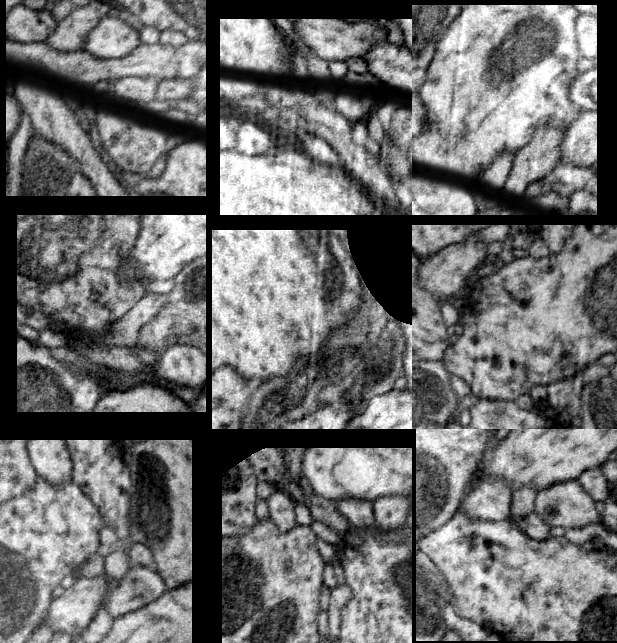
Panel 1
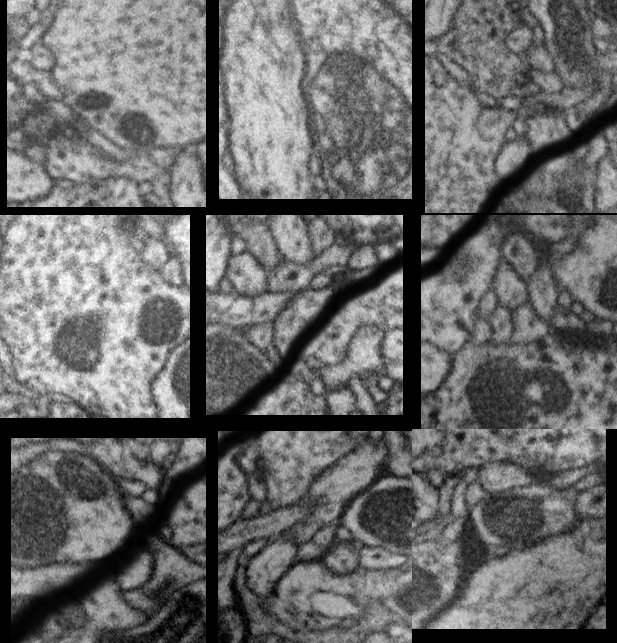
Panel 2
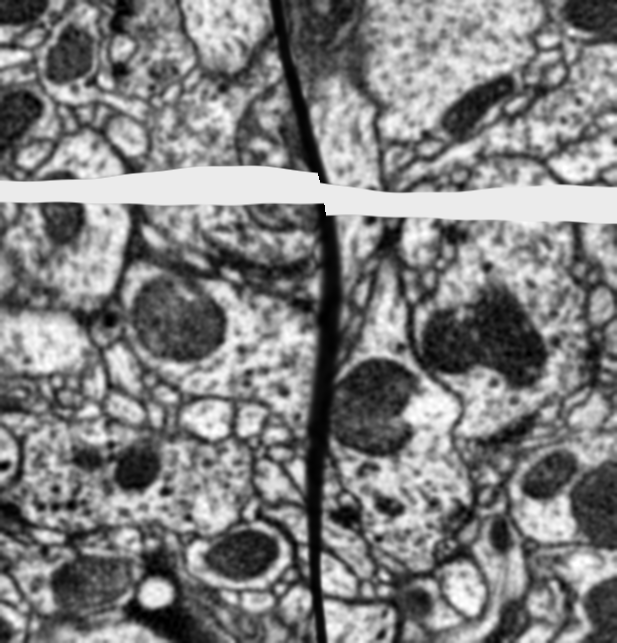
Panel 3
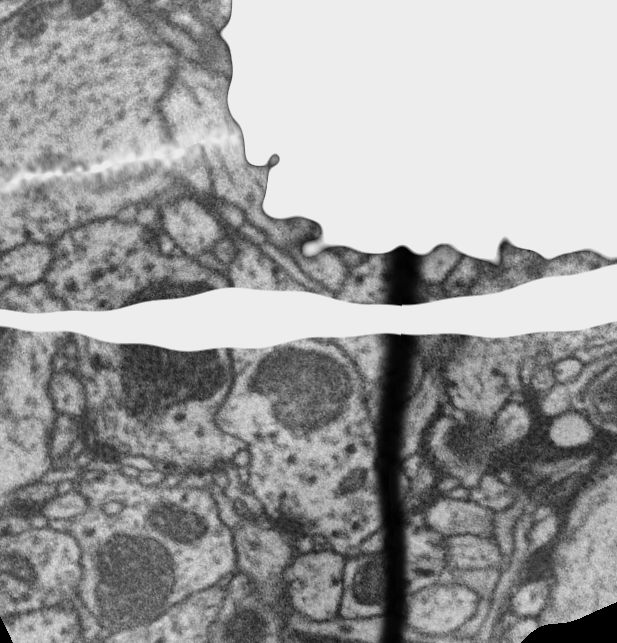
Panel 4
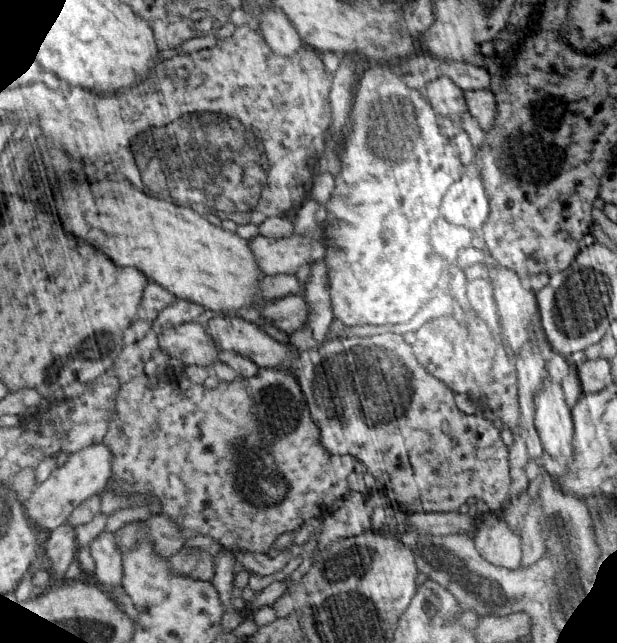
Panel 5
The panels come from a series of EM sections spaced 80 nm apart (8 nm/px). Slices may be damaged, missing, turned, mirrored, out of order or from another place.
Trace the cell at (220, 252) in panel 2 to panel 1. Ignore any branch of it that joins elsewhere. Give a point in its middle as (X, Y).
(605, 289)

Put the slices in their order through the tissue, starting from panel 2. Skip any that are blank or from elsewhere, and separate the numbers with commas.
2, 5, 3, 4, 1

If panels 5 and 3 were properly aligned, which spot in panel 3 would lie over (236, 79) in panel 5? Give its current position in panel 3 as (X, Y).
(193, 126)

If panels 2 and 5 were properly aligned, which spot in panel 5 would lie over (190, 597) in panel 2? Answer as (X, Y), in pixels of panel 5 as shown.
(548, 514)

